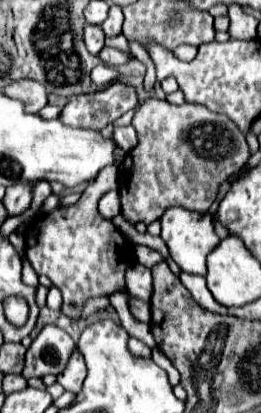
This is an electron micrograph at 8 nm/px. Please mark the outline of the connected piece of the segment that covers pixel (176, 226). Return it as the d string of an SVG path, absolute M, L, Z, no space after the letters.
M171 207L169 211L165 211L165 215L161 217L161 237L167 243L171 257L175 259L175 263L181 267L181 271L193 273L193 275L205 275L207 273L207 265L205 259L207 255L221 243L219 235L213 229L213 221L209 213L197 213L197 211L187 211L183 207Z

